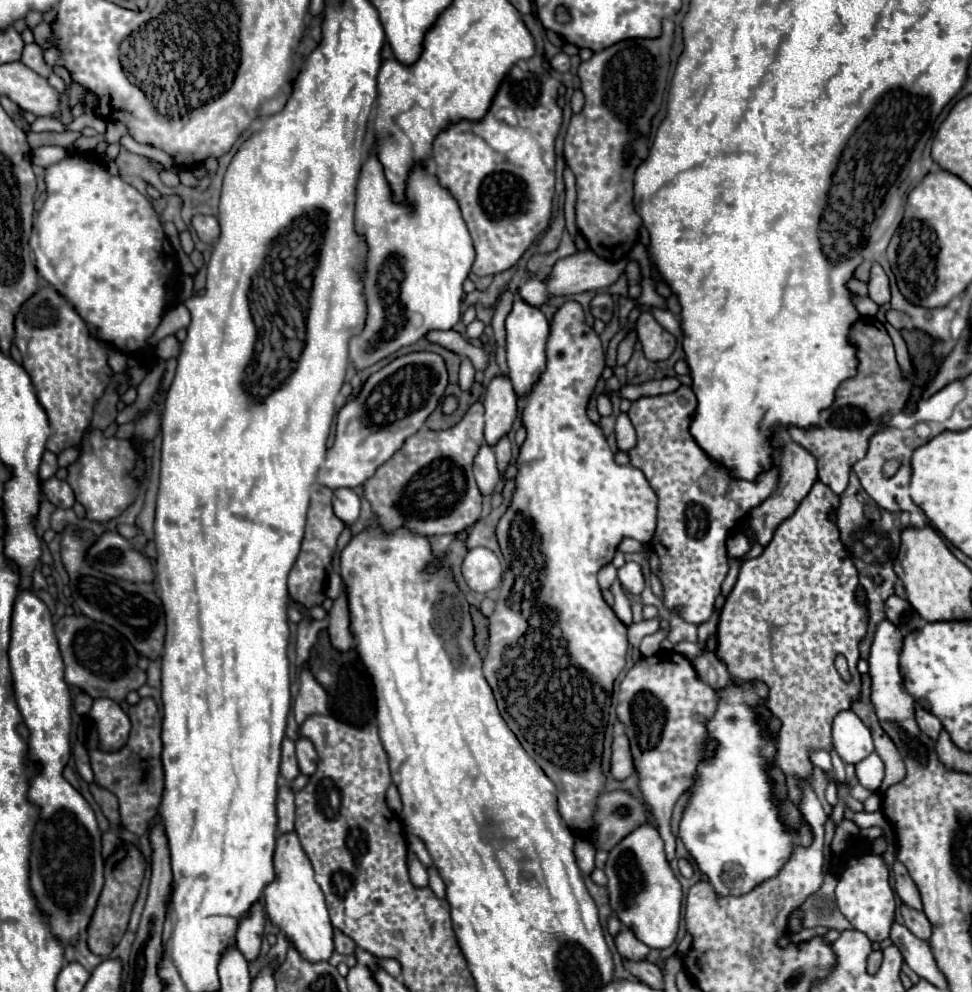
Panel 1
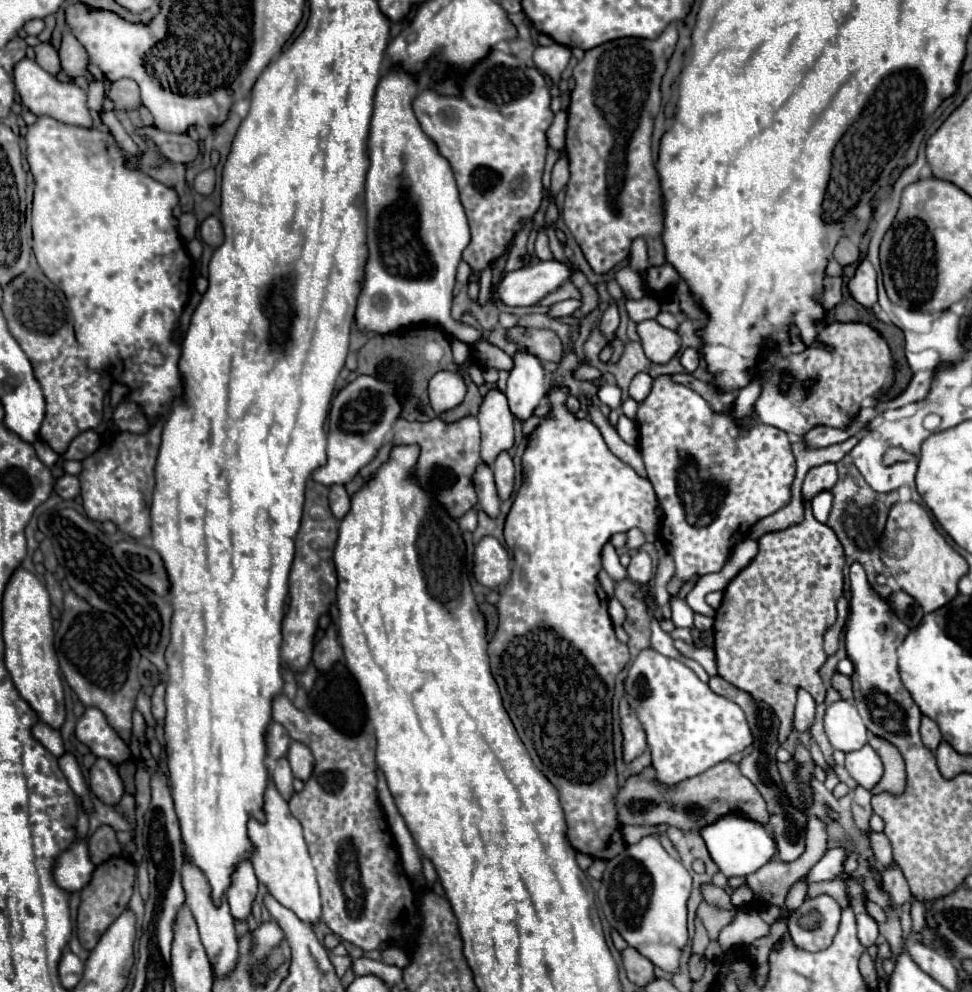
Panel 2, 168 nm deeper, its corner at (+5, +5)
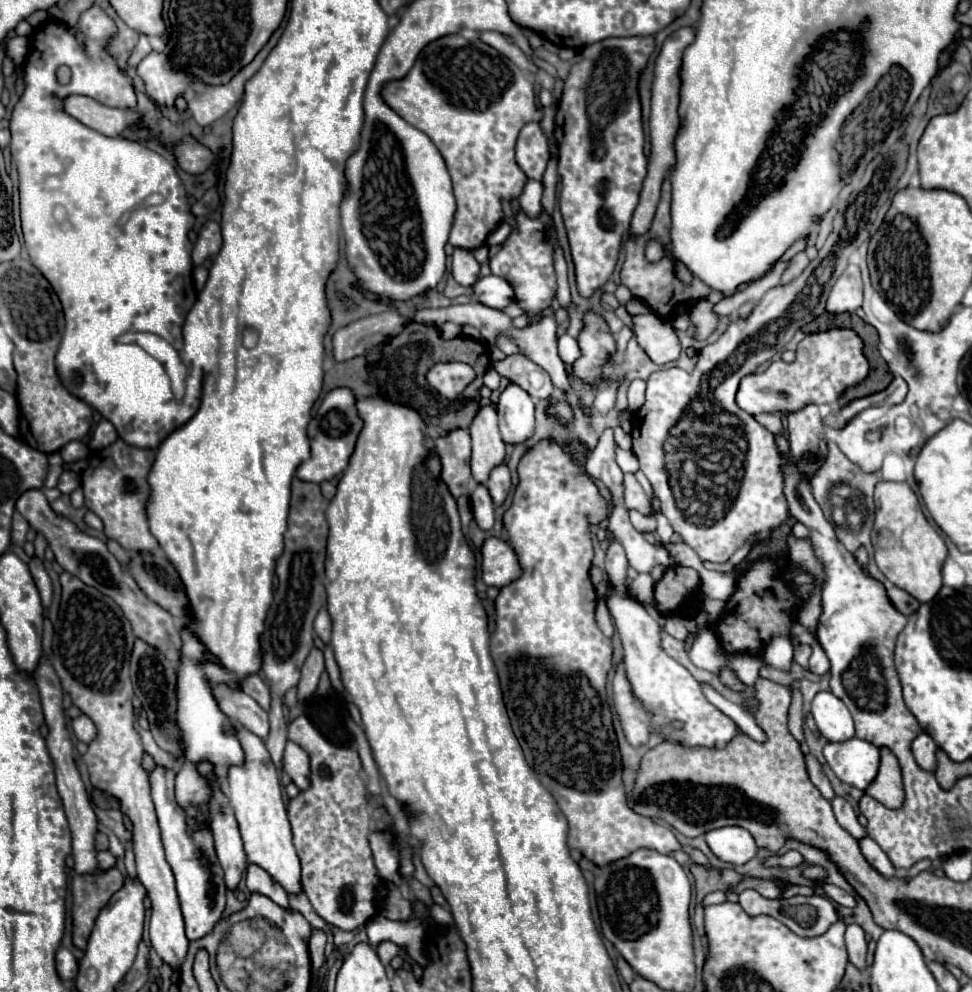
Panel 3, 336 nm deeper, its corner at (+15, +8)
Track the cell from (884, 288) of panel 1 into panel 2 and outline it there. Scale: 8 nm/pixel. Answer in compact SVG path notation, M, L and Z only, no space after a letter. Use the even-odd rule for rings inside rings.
M863 259L859 263L859 267L847 287L849 287L851 297L859 305L871 309L877 303L877 275L875 275L873 265L867 259Z

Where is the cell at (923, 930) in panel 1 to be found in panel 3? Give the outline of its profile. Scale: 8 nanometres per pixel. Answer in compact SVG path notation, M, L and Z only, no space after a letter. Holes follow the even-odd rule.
M865 838L865 840L859 840L859 846L861 846L861 852L865 856L865 860L885 878L893 878L895 876L895 866L891 864L891 860L887 858L887 854L879 848L879 844L871 838Z

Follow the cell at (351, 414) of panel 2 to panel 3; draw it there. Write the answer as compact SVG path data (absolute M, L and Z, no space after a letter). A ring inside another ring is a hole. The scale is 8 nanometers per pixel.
M335 388L327 392L327 396L323 398L317 410L317 416L309 422L307 434L311 440L311 458L297 468L297 478L305 482L321 484L341 474L349 464L361 428L363 428L363 420L357 412L357 396L349 388Z

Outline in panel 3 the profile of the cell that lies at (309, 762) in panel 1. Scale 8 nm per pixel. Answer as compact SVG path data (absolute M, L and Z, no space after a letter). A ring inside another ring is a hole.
M287 742L285 746L283 770L289 774L289 778L297 784L299 790L305 790L309 786L309 756L295 742Z

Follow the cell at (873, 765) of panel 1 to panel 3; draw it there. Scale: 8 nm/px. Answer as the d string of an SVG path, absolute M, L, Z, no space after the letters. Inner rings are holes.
M851 738L845 742L829 742L823 748L823 756L835 776L859 790L865 790L879 768L879 748L867 740Z

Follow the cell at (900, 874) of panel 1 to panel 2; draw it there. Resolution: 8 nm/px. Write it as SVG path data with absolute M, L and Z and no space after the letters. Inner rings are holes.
M869 831L869 841L871 841L871 849L873 849L877 861L879 861L883 867L889 867L889 865L893 863L893 855L891 855L891 843L889 843L889 839L887 839L883 833Z

